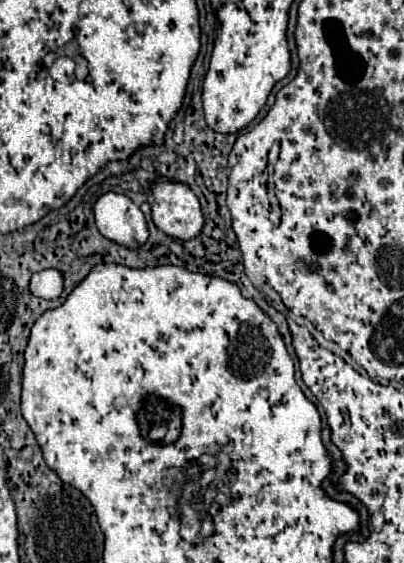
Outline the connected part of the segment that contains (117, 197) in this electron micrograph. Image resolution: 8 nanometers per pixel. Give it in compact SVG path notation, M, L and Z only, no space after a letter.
M103 193L97 199L93 213L97 229L119 245L137 249L149 237L143 211L121 193Z

